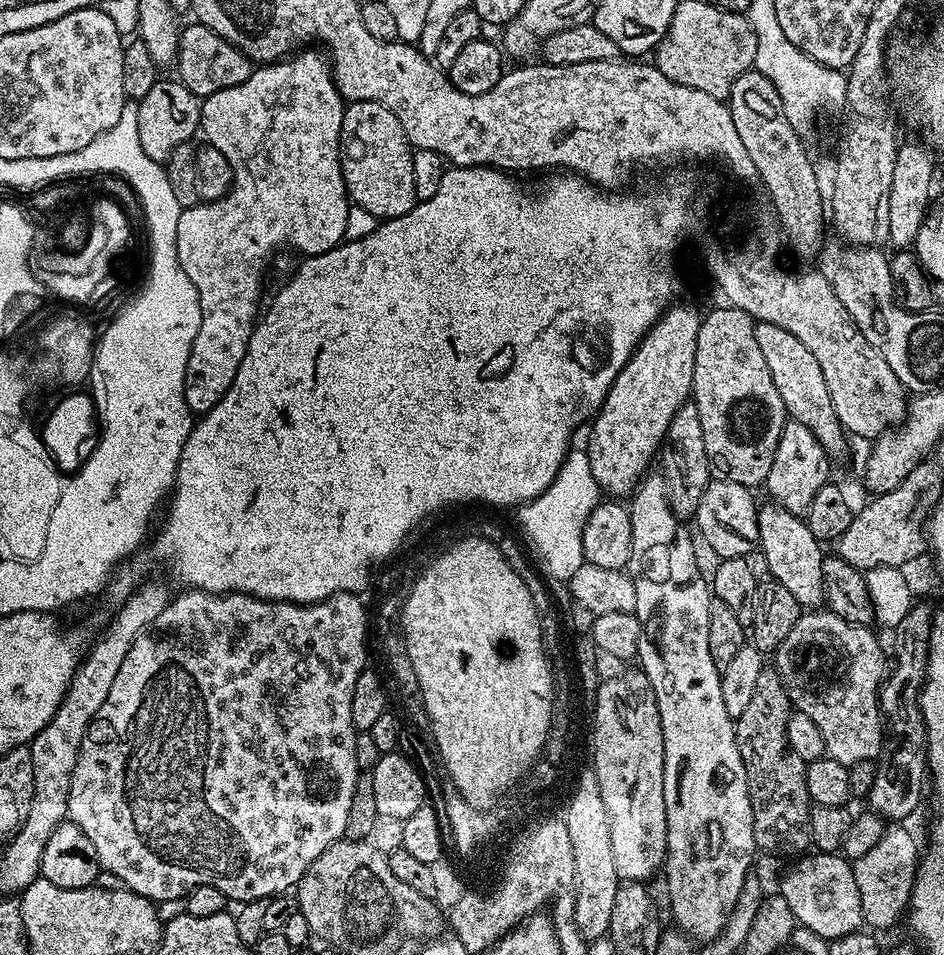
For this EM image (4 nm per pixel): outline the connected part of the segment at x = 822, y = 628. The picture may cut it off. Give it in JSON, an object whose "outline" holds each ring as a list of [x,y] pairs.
{"outline":[[[808,610],[800,615],[798,622],[794,622],[794,630],[790,630],[790,634],[786,634],[786,638],[782,638],[782,642],[778,645],[774,653],[774,659],[776,659],[774,669],[784,684],[785,692],[789,696],[789,702],[793,709],[806,714],[806,718],[810,718],[810,722],[814,722],[814,726],[818,726],[818,730],[822,730],[822,740],[827,756],[849,766],[862,762],[863,760],[875,761],[886,748],[886,721],[880,711],[879,697],[880,686],[884,683],[886,675],[886,660],[884,664],[884,652],[880,649],[880,644],[876,641],[876,636],[871,632],[872,630],[871,627],[863,624],[847,624],[846,621],[835,616],[829,610]]]}

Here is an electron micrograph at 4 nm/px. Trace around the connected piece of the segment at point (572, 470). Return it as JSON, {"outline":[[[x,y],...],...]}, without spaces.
{"outline":[[[574,448],[569,451],[555,481],[547,490],[531,503],[519,507],[518,522],[529,544],[527,547],[547,579],[567,582],[578,567],[586,562],[582,550],[582,530],[585,529],[586,520],[600,503],[601,496],[601,490],[594,481],[587,451]]]}

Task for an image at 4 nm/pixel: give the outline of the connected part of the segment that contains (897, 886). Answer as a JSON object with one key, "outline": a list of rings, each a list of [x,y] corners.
{"outline":[[[904,826],[889,827],[872,849],[855,860],[854,878],[857,879],[864,924],[869,929],[888,928],[899,920],[901,923],[912,899],[917,867],[918,848],[916,852],[916,844]]]}

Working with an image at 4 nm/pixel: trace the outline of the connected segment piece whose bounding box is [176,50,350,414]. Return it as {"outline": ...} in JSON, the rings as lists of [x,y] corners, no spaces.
{"outline":[[[300,50],[297,51],[291,58],[285,58],[274,64],[265,64],[257,67],[250,74],[250,78],[246,78],[246,82],[242,82],[238,86],[230,86],[230,90],[218,90],[218,94],[210,94],[209,96],[205,96],[203,97],[200,105],[199,131],[202,133],[202,136],[204,132],[203,139],[207,141],[207,143],[213,144],[215,148],[222,150],[222,154],[226,154],[226,162],[230,162],[230,170],[232,171],[232,188],[226,193],[226,195],[223,196],[221,200],[201,202],[193,206],[193,208],[183,209],[180,217],[178,218],[178,234],[176,235],[176,245],[178,246],[178,262],[182,266],[182,270],[186,270],[186,278],[190,278],[190,282],[194,282],[194,290],[198,290],[198,298],[200,299],[200,305],[202,306],[202,326],[198,326],[198,338],[194,338],[194,342],[192,343],[190,358],[186,362],[186,378],[184,379],[184,397],[188,403],[188,411],[193,414],[203,414],[211,410],[214,406],[218,406],[218,402],[226,394],[226,390],[230,390],[230,386],[234,382],[234,374],[238,374],[238,366],[242,366],[242,358],[246,354],[246,346],[250,342],[250,338],[252,337],[252,329],[256,327],[258,323],[258,313],[261,311],[260,291],[262,291],[264,288],[264,271],[266,271],[268,268],[268,259],[270,259],[271,256],[279,250],[279,248],[284,248],[287,246],[287,244],[289,244],[289,246],[292,248],[297,248],[297,250],[300,251],[300,254],[303,254],[304,256],[317,256],[326,250],[337,247],[337,245],[339,245],[341,241],[345,239],[344,231],[346,230],[347,212],[350,201],[348,198],[348,191],[344,185],[344,172],[340,169],[340,131],[342,130],[342,118],[344,117],[346,101],[344,97],[341,96],[340,91],[336,89],[336,81],[332,78],[332,69],[329,61],[325,59],[323,55],[320,57],[318,53],[308,51],[312,50]]]}

